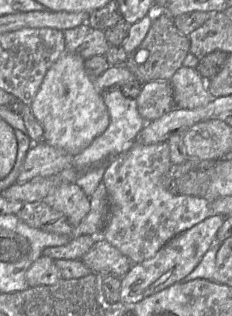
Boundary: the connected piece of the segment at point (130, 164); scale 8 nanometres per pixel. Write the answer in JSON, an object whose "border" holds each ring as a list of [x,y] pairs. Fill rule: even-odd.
{"border":[[[166,142],[134,145],[105,164],[102,183],[108,194],[108,220],[99,237],[127,256],[132,264],[152,258],[169,240],[213,215],[211,202],[204,197],[174,195],[163,188],[161,178],[171,165],[170,150]]]}

